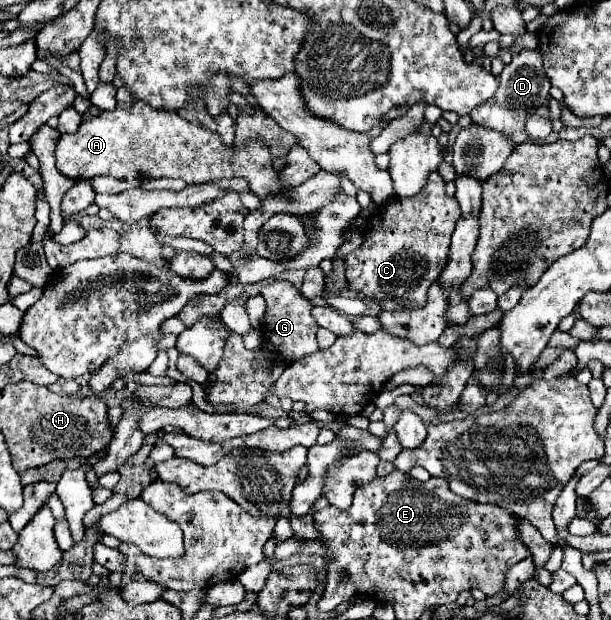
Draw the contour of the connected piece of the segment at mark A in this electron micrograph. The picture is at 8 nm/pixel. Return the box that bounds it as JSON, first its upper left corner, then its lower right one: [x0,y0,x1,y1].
[56,100,290,200]

